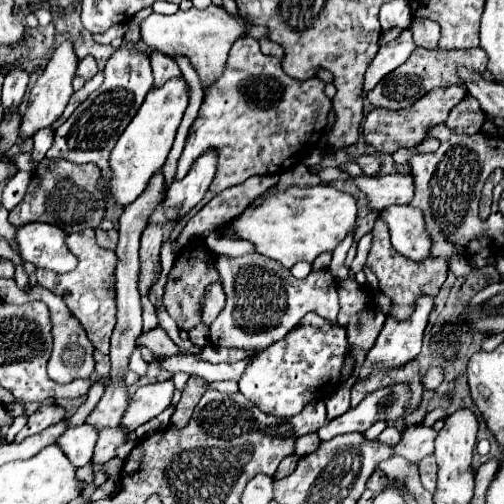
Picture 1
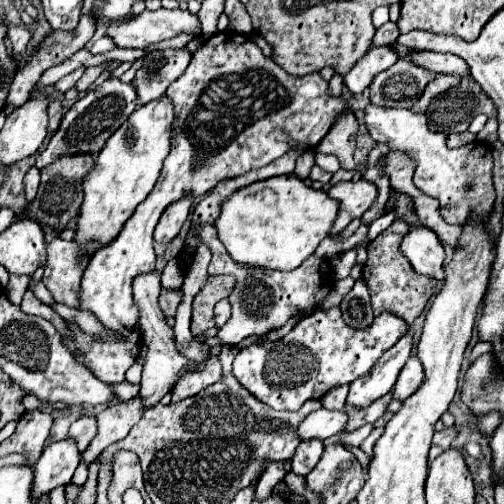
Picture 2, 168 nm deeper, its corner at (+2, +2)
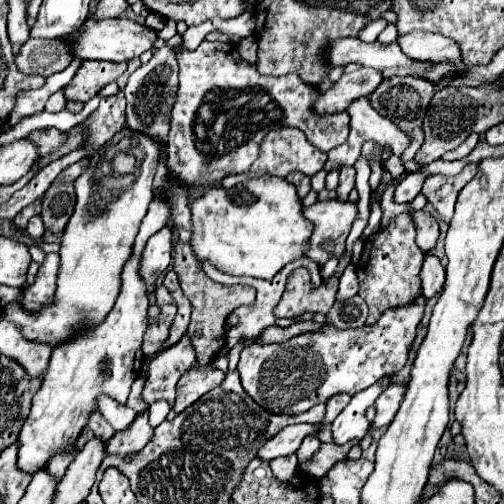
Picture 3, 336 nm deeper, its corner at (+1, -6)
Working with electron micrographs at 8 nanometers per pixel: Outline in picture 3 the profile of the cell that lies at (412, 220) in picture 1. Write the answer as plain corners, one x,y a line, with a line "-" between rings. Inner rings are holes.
426,254
424,264
420,270
420,280
422,280
422,294
424,298
432,298
442,290
444,284
444,266
440,264
436,254

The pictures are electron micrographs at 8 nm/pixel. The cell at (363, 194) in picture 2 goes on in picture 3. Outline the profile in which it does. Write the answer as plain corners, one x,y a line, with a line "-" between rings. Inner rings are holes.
336,198
322,200
304,208
304,216
316,226
306,256
316,264
324,264
332,256
340,258
344,254
344,242
350,234
352,222
358,218
358,204

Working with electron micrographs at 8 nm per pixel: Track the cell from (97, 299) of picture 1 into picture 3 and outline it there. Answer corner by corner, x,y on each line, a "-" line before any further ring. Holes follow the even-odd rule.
46,254
44,264
38,270
36,282
30,288
24,288
24,306
30,310
40,310
54,300
56,292
56,276
60,268
60,256
58,254

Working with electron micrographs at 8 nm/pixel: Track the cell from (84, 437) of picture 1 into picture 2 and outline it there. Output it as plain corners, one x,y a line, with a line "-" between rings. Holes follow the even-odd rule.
61,440
49,444
39,462
35,464
35,478
31,484
31,496
35,500
43,500
53,488
65,486
71,482
71,476
79,464
79,450
71,440

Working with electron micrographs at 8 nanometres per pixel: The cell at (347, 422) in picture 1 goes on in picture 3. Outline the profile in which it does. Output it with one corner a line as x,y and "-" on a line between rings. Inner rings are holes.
322,422
320,424
296,424
296,426
288,426
284,430
280,430
274,438
270,438
260,450
258,450
258,458
262,460
274,460
278,456
288,456
288,454
296,454
296,450
300,448
302,440
306,436
316,436
322,430

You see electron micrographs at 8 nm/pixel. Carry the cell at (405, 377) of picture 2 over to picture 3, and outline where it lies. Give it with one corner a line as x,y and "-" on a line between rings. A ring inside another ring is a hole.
390,384
380,398
376,400
376,420
372,422
372,426
388,426
398,408
400,408
400,400
404,400
404,392
406,392
406,384

